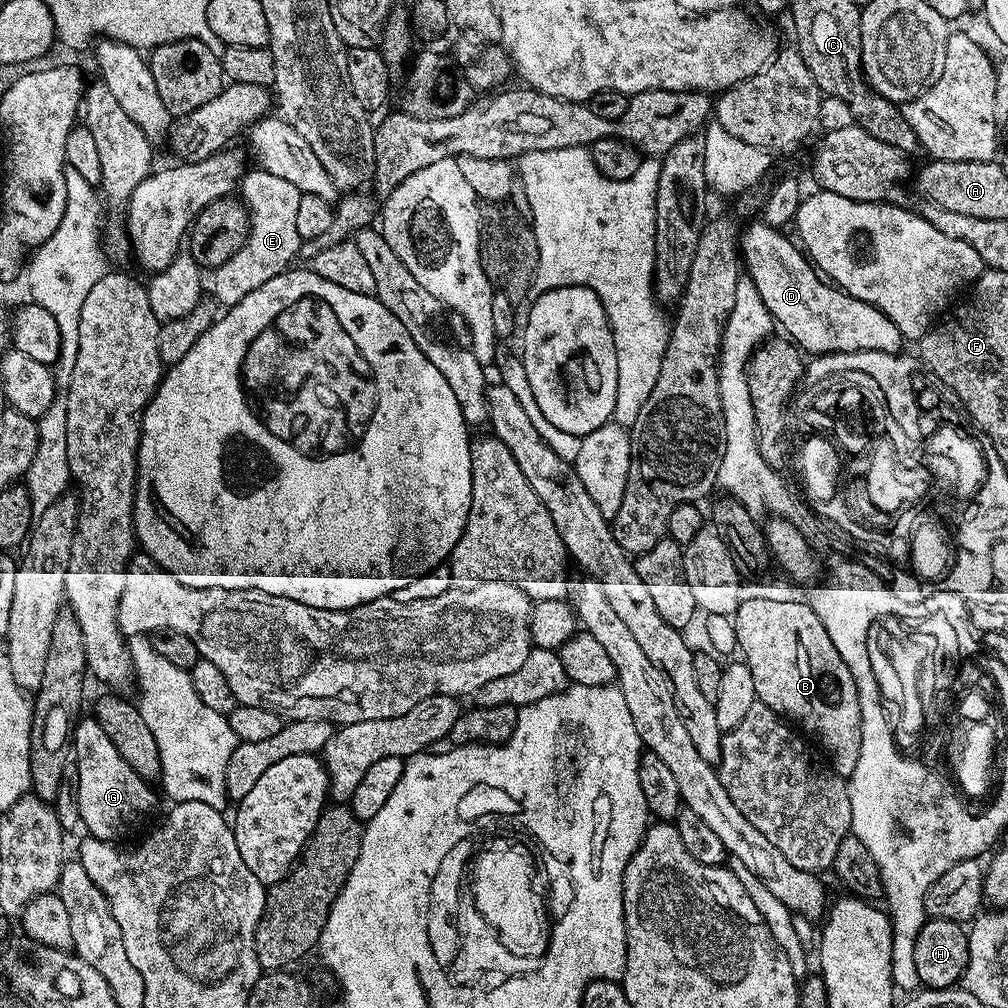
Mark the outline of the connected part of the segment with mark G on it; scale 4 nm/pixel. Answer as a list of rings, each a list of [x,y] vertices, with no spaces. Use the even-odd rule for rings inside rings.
[[[84,718],[76,725],[74,737],[74,763],[78,770],[78,806],[80,822],[87,835],[99,840],[119,841],[140,828],[152,816],[156,808],[153,785],[143,780],[132,769],[130,762],[114,750],[114,742],[106,738],[106,730],[98,726],[94,718]]]

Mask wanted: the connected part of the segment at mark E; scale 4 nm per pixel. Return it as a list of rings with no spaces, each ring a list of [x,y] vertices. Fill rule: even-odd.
[[[245,171],[244,178],[238,185],[239,199],[250,213],[246,242],[242,246],[242,250],[238,250],[238,254],[234,254],[234,258],[227,260],[221,268],[211,269],[210,272],[210,276],[212,276],[210,296],[220,306],[231,306],[242,302],[242,298],[246,298],[246,294],[258,290],[258,286],[270,282],[270,278],[289,271],[290,265],[293,263],[291,260],[295,261],[300,254],[302,241],[298,234],[298,202],[302,194],[298,190],[298,186],[285,182],[282,178],[278,178],[269,172],[255,171]]]

